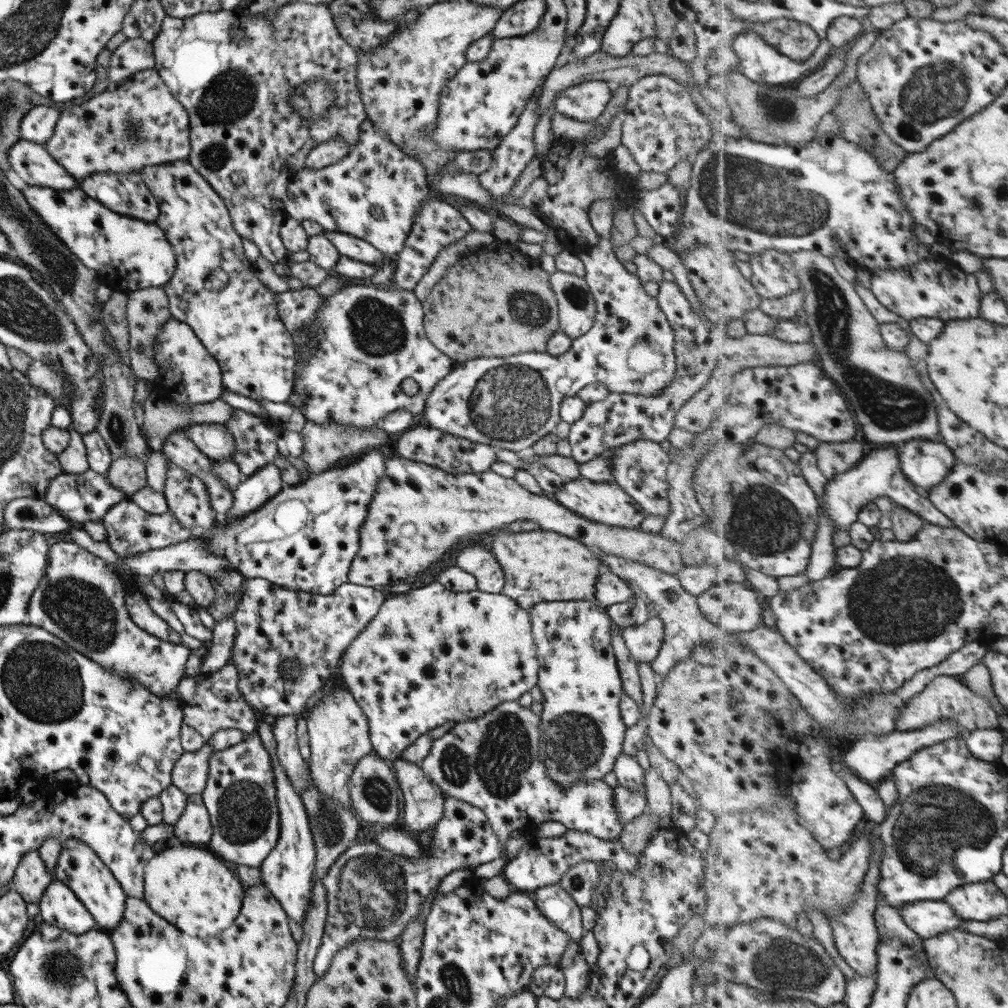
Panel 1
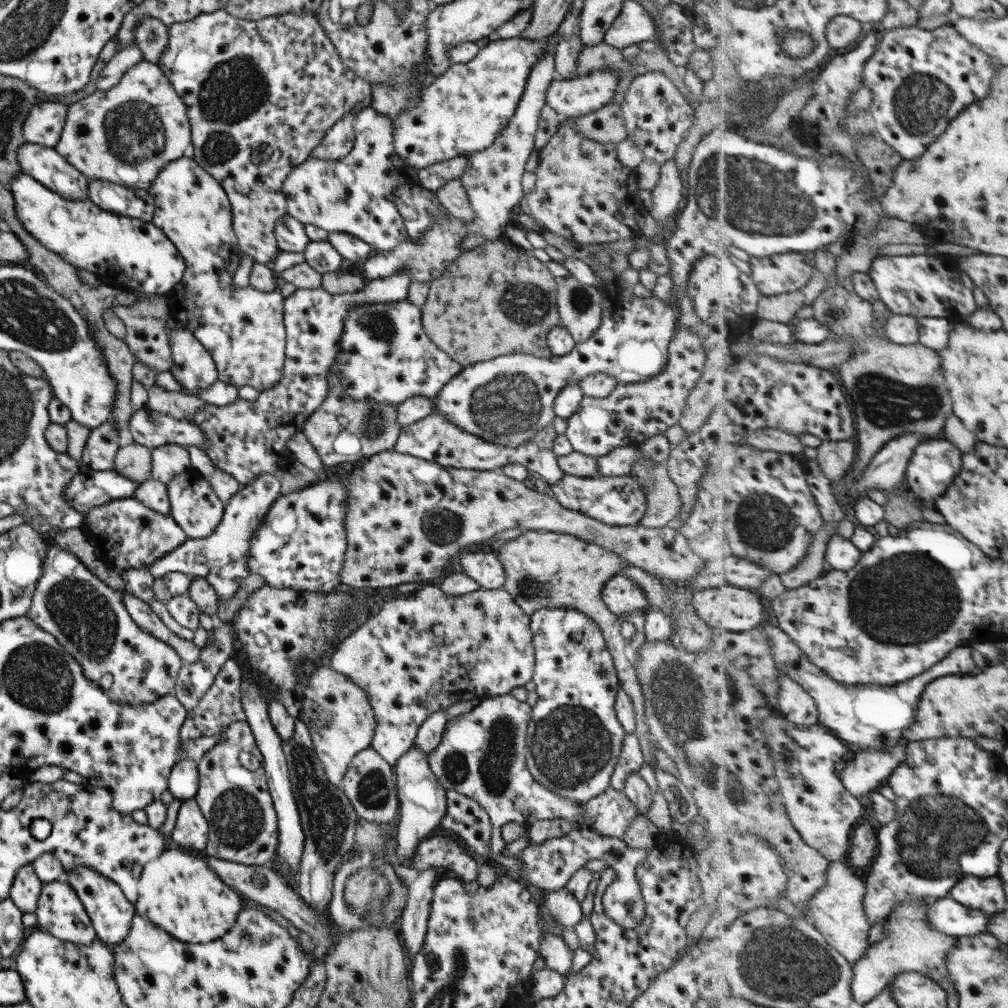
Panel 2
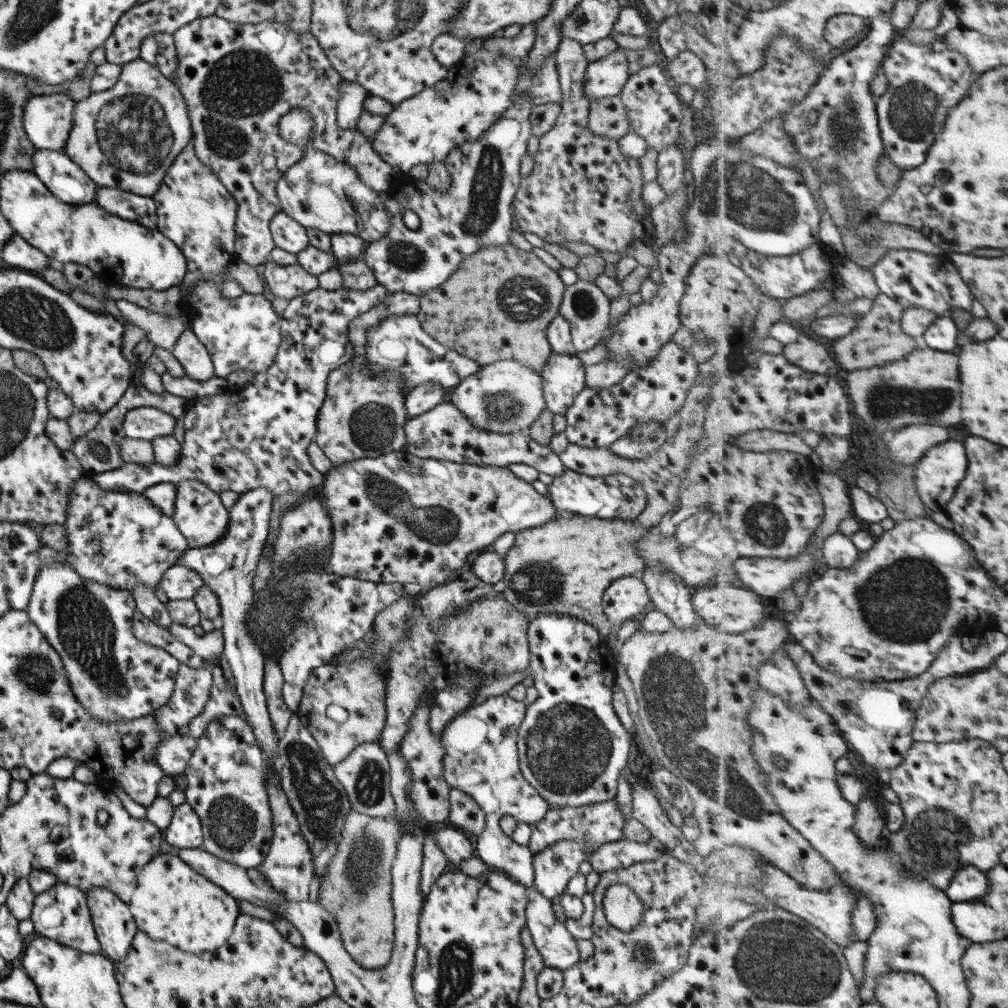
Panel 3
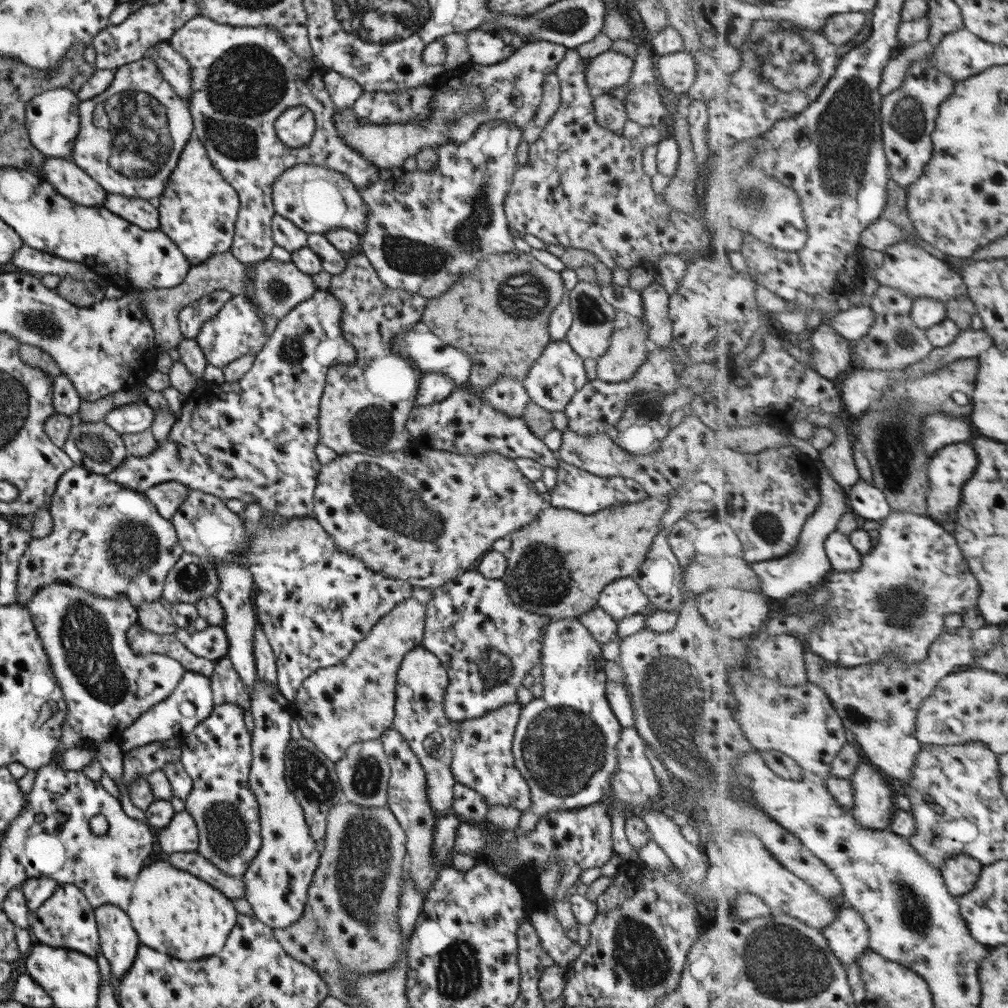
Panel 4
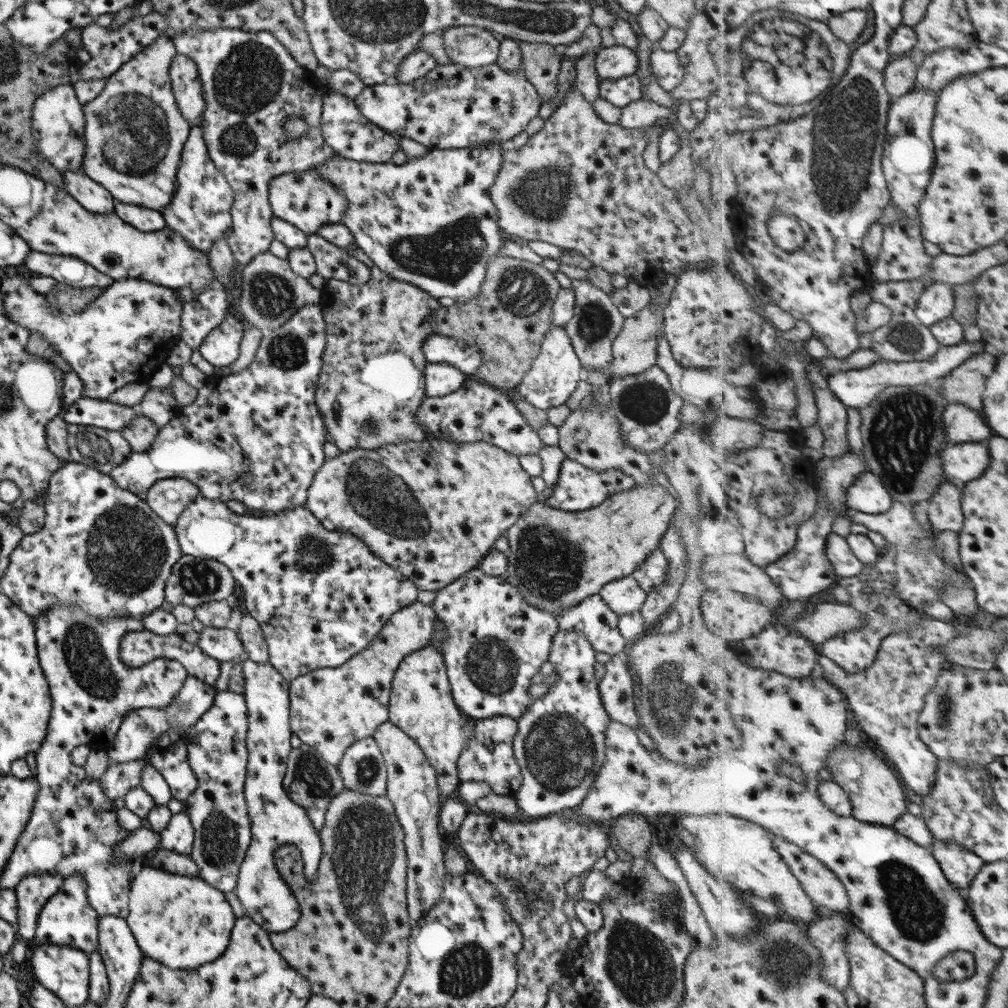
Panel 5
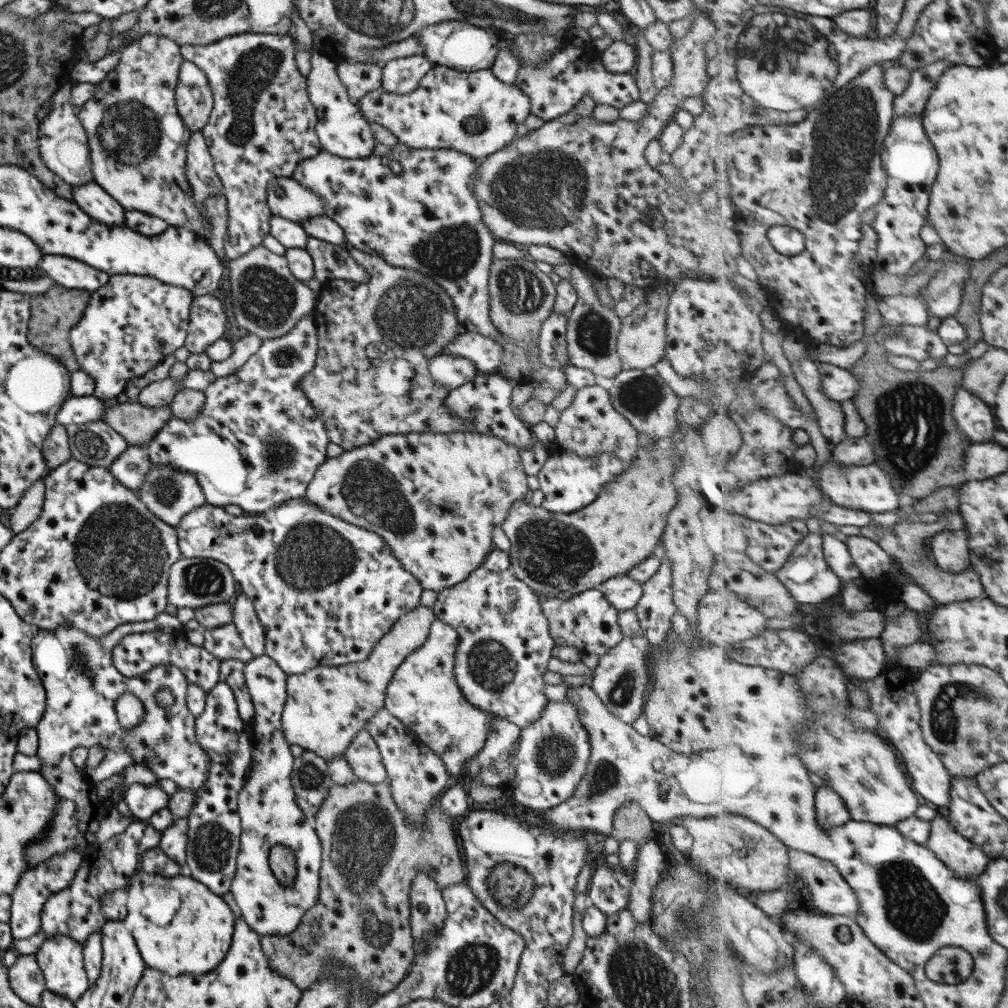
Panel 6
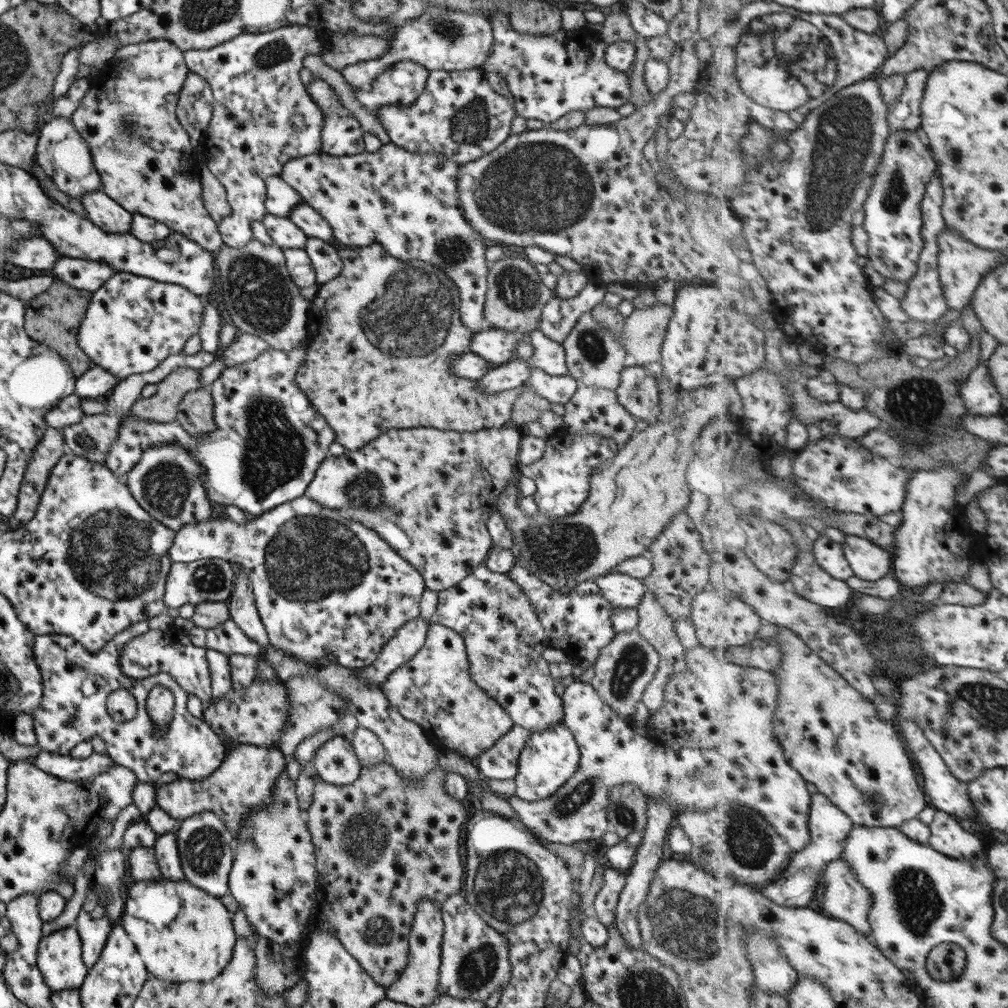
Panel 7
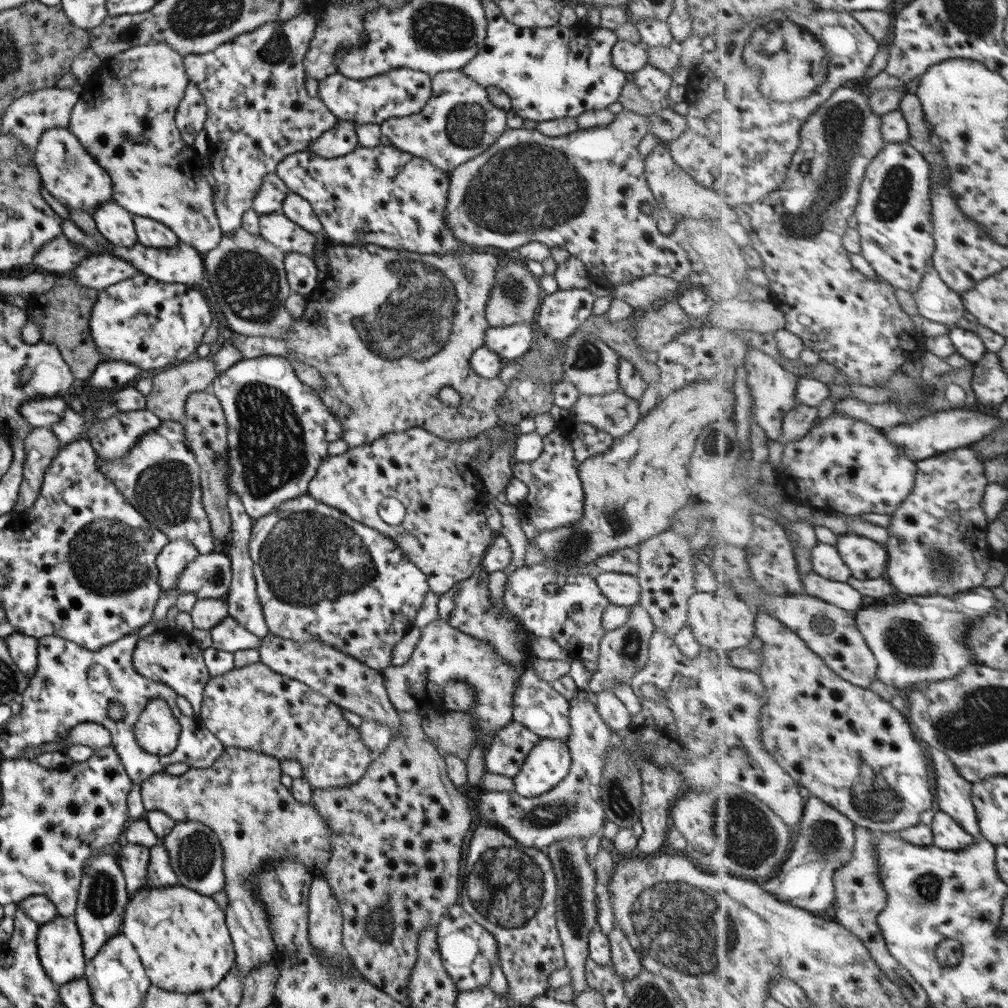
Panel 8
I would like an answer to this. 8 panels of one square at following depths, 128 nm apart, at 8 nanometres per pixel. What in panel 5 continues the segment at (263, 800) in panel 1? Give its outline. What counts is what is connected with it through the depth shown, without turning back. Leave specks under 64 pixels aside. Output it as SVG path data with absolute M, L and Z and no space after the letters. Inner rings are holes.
M214 690L211 706L186 730L186 764L197 778L197 786L182 803L182 812L190 820L193 829L193 844L188 854L199 871L199 878L222 893L234 890L239 864L251 842L251 821L247 817L243 797L244 776L248 758L246 749L246 706L243 695L227 690Z

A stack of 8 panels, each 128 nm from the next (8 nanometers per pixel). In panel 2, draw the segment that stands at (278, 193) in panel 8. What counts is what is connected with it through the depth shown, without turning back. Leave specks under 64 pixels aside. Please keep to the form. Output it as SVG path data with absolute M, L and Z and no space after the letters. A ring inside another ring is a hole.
M365 107L355 114L354 118L354 146L339 164L347 166L351 172L351 182L347 184L333 171L333 160L319 160L313 156L307 156L301 164L293 167L293 170L285 176L281 184L281 193L285 197L286 214L298 220L301 224L312 224L326 231L339 231L359 240L365 241L373 248L374 252L389 252L395 248L403 238L407 237L403 219L393 203L393 192L397 186L403 186L417 178L417 169L405 165L405 161L394 153L393 127L390 119L383 114L377 114L371 107Z

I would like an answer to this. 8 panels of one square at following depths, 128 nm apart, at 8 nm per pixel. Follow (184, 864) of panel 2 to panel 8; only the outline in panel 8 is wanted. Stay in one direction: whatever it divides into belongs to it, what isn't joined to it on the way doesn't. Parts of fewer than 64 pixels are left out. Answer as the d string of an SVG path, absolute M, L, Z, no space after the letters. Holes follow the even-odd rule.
M181 885L137 889L126 902L119 933L135 946L150 984L166 992L211 990L234 964L223 910L210 896Z

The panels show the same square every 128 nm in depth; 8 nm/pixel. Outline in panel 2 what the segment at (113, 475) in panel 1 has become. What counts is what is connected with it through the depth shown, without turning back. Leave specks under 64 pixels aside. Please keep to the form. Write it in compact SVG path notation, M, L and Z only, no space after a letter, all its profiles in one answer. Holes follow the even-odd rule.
M135 442L119 447L111 470L125 476L131 483L143 483L150 479L151 449Z

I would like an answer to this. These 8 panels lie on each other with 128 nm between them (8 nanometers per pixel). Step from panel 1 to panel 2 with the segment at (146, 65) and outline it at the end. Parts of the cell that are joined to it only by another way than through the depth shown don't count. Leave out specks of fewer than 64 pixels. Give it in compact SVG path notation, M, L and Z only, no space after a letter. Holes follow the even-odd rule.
M135 43L128 44L120 48L111 59L109 59L103 69L94 73L97 89L109 90L112 86L119 83L121 76L127 70L139 62L143 61L143 55Z

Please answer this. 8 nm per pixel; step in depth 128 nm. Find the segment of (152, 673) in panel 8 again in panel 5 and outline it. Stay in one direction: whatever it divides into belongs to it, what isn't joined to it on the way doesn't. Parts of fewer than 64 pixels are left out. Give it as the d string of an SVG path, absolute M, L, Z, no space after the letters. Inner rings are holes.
M147 630L127 632L119 642L119 659L129 667L139 667L153 659L166 658L181 663L186 675L193 676L205 684L212 685L219 676L219 662L203 654L197 645L186 642L181 635L171 633L165 636L153 634Z

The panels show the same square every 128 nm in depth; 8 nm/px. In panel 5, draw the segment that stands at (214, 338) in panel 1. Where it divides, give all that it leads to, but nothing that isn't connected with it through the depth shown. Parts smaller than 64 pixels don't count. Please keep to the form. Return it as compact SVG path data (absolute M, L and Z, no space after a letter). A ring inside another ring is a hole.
M191 126L184 143L179 166L177 167L177 187L171 201L161 209L165 227L179 234L189 248L207 252L213 242L226 239L231 232L229 210L233 202L233 189L225 177L213 166L198 126ZM227 311L221 323L197 345L197 352L214 367L231 364L238 356L239 341L246 327L243 320Z

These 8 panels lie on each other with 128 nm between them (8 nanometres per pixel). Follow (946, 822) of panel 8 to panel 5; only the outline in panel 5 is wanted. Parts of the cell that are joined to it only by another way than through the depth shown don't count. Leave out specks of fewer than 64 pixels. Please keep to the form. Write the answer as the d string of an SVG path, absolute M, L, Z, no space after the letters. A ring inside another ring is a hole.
M957 842L933 843L932 852L940 861L947 880L953 884L953 888L967 890L976 879L979 871L986 865L985 860L969 848L957 844Z

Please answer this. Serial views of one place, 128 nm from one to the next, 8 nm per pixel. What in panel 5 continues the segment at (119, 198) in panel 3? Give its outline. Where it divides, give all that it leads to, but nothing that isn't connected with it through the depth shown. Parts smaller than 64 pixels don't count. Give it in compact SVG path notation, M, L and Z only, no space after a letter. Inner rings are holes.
M114 201L113 213L117 215L117 218L141 232L158 231L165 227L159 211L143 206Z

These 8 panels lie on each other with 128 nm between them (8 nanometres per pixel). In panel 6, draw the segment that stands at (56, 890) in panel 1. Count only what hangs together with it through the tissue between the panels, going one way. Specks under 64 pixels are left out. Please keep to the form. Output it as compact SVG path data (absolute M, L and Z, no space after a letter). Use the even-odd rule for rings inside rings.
M132 822L121 832L89 848L82 854L81 862L71 882L63 890L45 900L40 914L40 930L46 938L63 934L83 944L85 938L100 930L107 918L99 910L99 895L113 889L126 888L129 879L138 869L141 854L158 846L160 831L139 822Z

